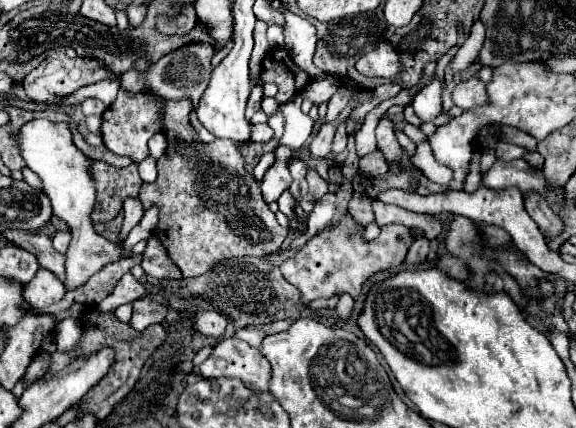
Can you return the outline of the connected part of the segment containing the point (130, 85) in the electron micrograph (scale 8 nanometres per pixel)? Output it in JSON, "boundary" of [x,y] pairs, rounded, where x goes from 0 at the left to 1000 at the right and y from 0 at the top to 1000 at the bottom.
{"boundary":[[[318,107],[318,117],[293,121],[276,145],[269,145],[252,173],[241,173],[234,164],[217,164],[210,178],[210,206],[245,215],[248,206],[262,206],[276,224],[286,229],[321,229],[328,224],[335,248],[345,234],[345,224],[356,215],[359,192],[366,182],[366,131],[370,107]]]}

